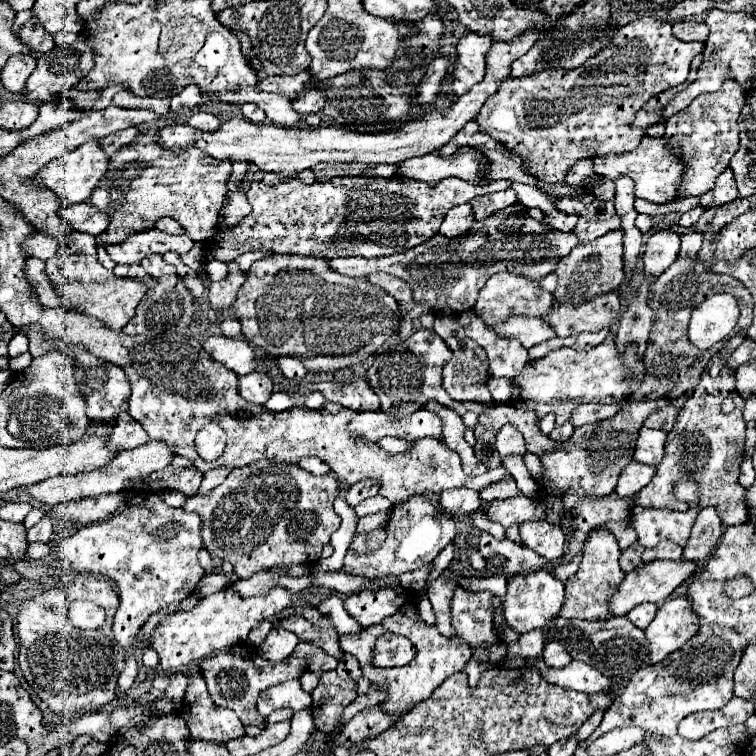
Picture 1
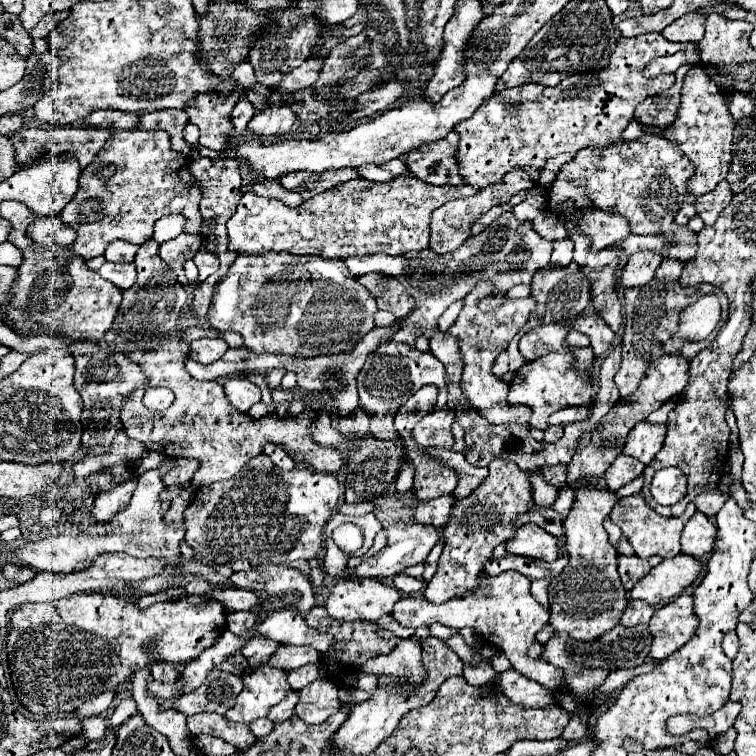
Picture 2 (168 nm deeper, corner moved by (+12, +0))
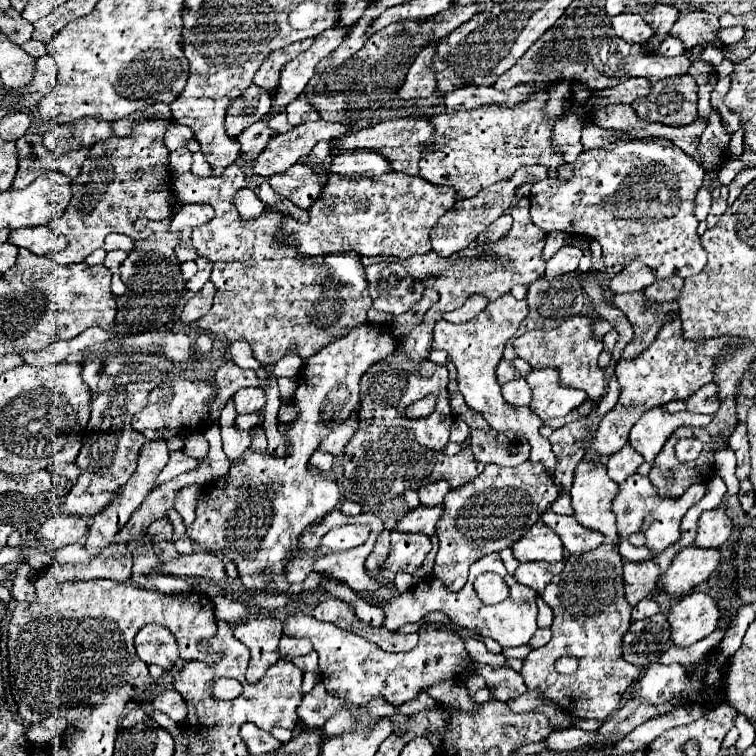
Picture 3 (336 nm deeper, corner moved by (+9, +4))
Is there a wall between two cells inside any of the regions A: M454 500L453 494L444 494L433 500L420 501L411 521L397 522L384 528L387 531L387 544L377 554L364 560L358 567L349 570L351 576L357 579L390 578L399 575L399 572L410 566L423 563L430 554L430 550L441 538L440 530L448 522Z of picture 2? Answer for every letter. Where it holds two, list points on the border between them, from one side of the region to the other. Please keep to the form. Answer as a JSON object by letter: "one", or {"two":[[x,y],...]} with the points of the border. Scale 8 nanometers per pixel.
{"A":{"two":[[412,520],[418,523],[429,524],[439,530]]}}

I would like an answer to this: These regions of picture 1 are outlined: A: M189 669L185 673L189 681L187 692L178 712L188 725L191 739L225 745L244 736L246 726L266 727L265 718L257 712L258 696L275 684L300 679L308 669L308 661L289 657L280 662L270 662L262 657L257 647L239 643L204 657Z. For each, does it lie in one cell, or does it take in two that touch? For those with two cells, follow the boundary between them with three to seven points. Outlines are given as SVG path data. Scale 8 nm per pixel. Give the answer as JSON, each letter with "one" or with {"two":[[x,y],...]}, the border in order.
{"A":{"two":[[198,664],[212,700],[216,704],[230,709],[245,726]]}}

